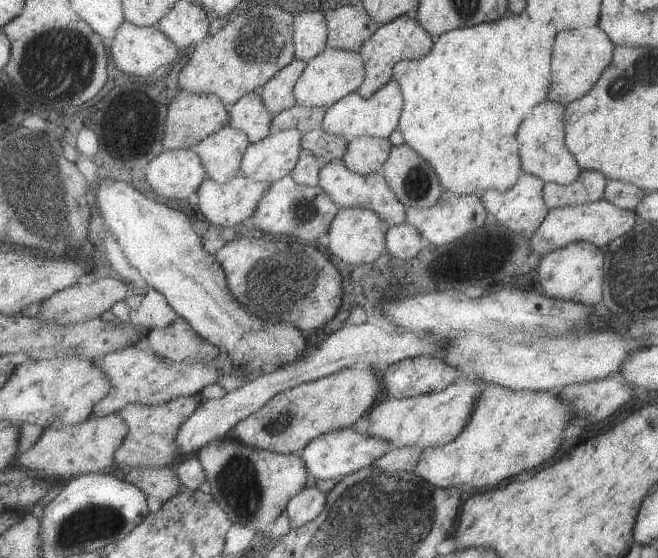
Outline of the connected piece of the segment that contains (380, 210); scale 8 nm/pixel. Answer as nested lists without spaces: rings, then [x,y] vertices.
[[[343,159],[324,162],[320,172],[320,185],[339,206],[368,208],[381,215],[387,227],[407,223],[408,208],[397,198],[383,172],[362,175],[349,170]]]

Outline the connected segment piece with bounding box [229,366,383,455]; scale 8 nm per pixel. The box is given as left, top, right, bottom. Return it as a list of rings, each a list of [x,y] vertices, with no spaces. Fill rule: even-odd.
[[[347,367],[277,394],[261,410],[235,426],[229,436],[235,442],[253,446],[257,450],[286,455],[302,454],[314,438],[335,430],[352,428],[369,408],[375,407],[381,390],[381,380],[371,367]]]

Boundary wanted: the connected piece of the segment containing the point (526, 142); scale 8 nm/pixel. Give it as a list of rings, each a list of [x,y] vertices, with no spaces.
[[[547,100],[531,108],[531,112],[523,118],[515,134],[517,156],[521,161],[521,172],[535,176],[544,183],[568,185],[575,182],[580,168],[573,155],[565,146],[563,114],[565,106]]]

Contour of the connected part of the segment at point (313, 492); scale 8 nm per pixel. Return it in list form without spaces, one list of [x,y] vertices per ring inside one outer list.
[[[316,487],[306,488],[296,494],[286,510],[290,528],[297,530],[308,522],[313,522],[325,510],[325,502],[327,502],[327,493]]]

